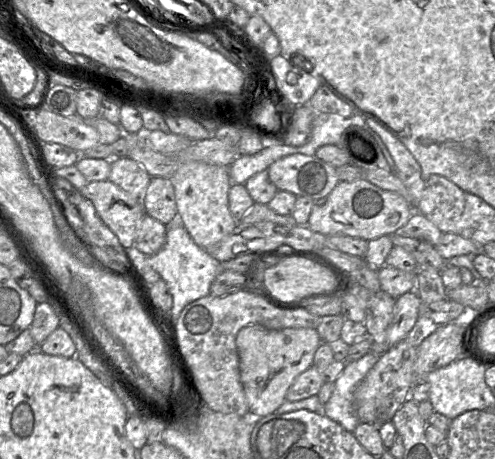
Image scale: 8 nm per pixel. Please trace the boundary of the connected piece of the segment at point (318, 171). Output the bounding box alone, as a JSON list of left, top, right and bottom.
[267,155,339,200]

